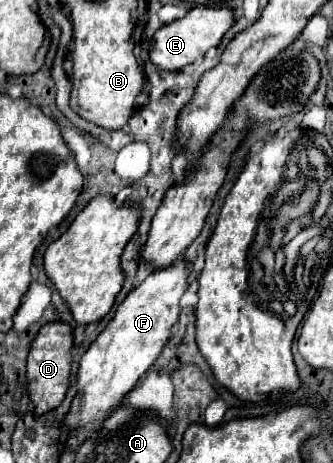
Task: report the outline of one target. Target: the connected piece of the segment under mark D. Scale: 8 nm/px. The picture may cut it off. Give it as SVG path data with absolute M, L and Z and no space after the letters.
M63 322L45 324L35 336L29 350L29 358L27 358L27 392L29 392L29 400L35 406L37 416L43 416L55 410L63 402L67 386L69 386L71 348L73 348L71 328Z

